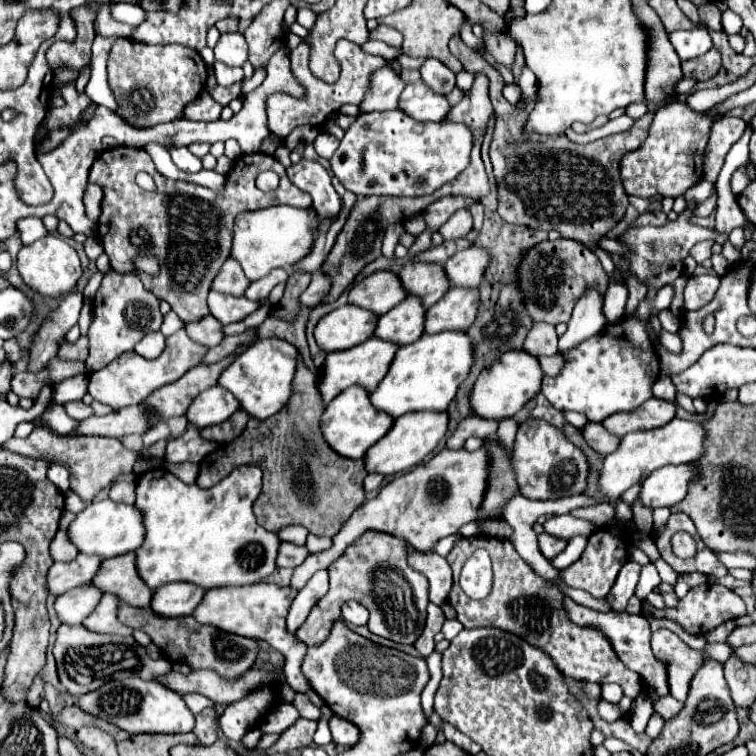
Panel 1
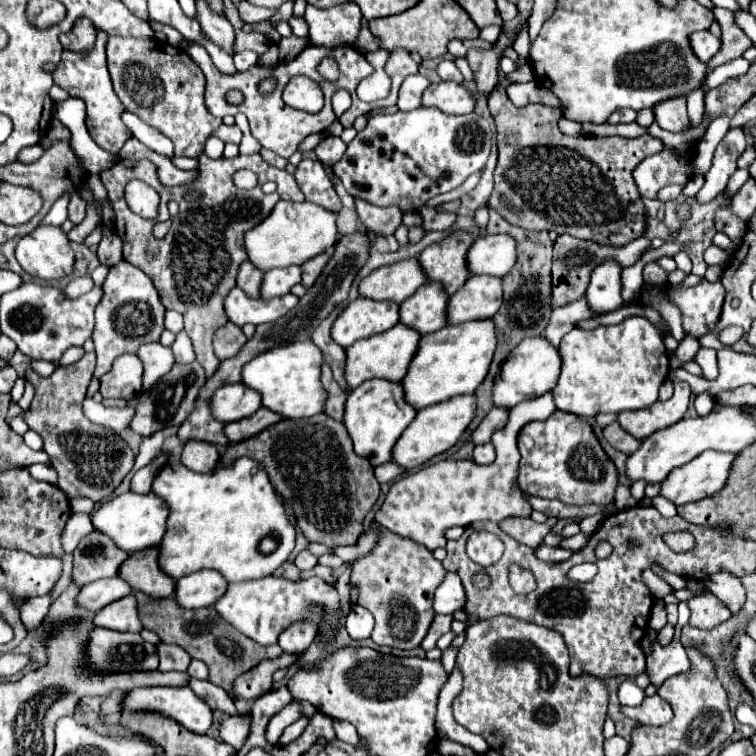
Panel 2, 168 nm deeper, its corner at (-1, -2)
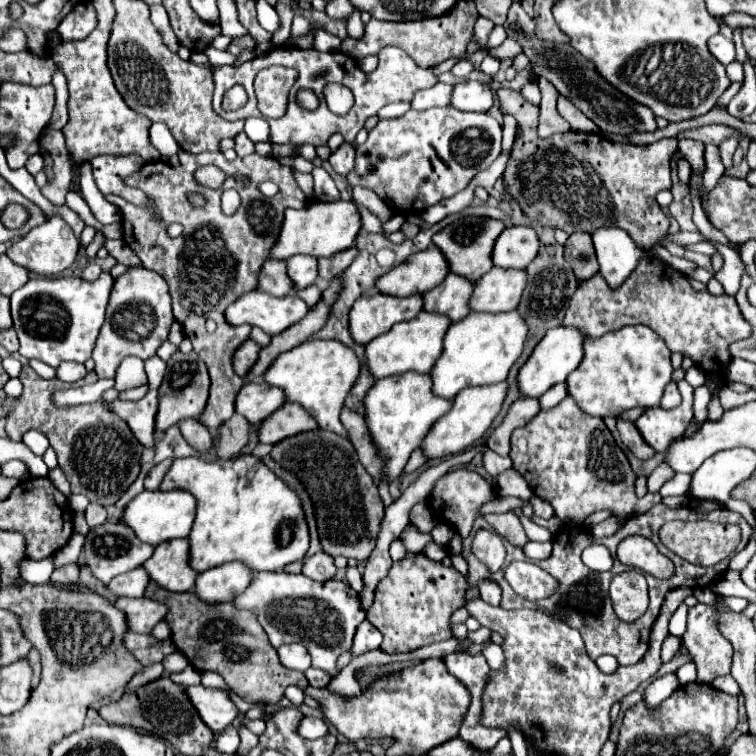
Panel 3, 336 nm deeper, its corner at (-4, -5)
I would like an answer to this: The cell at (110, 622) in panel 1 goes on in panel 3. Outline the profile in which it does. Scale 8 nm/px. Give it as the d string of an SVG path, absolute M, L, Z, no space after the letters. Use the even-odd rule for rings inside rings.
M120 596L116 600L116 608L126 614L126 622L130 632L150 634L152 628L164 620L168 614L168 606L150 598L126 598Z

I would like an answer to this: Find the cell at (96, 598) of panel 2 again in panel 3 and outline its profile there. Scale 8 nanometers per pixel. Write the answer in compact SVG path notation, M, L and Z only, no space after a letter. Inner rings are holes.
M144 566L140 568L134 568L130 572L124 572L120 576L116 576L108 588L112 590L114 596L130 596L130 598L140 598L144 596L144 590L150 582L150 576L148 572L144 570Z

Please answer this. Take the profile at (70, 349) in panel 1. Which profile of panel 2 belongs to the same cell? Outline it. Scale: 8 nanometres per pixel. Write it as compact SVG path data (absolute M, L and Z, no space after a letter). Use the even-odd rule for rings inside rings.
M85 353L77 363L69 367L59 365L53 375L45 379L29 369L25 379L35 385L35 399L25 411L25 423L29 423L29 429L41 435L43 451L49 455L51 465L57 469L59 487L65 491L65 495L71 499L87 497L93 501L103 501L131 471L135 455L115 431L91 423L81 411L93 369L95 353Z

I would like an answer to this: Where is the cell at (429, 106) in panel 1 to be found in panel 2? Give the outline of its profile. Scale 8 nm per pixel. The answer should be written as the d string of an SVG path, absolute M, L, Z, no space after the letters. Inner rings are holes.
M435 83L429 85L421 97L423 107L435 107L449 115L471 113L475 105L475 95L463 85L455 83Z

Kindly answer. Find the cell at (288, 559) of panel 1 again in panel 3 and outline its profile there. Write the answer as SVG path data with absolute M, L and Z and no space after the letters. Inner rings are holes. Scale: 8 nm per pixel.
M318 552L318 554L314 554L312 558L308 558L304 562L302 574L312 578L312 580L316 580L316 582L326 582L326 580L334 578L334 574L336 574L334 558L324 554L324 552Z

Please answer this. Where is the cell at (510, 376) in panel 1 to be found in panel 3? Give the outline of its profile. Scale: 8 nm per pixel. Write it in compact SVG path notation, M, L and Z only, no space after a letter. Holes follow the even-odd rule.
M576 326L552 328L552 332L548 332L548 336L544 336L544 340L540 340L540 344L534 348L528 362L520 368L520 374L518 374L520 392L524 396L540 398L556 382L564 382L568 374L574 372L584 358L584 338L586 336Z

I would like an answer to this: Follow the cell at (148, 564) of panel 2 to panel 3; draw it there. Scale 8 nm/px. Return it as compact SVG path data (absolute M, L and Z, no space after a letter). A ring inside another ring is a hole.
M188 538L158 544L152 558L144 564L150 578L172 592L188 592L198 572L188 564Z

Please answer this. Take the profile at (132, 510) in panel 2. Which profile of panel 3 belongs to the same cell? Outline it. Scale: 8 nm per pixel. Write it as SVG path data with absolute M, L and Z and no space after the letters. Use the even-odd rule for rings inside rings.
M144 490L126 506L124 524L130 526L142 542L158 546L164 540L186 538L188 532L192 530L194 516L196 516L196 498L190 492L182 492L182 490L168 490L168 492L154 490L154 492L150 492L150 490Z

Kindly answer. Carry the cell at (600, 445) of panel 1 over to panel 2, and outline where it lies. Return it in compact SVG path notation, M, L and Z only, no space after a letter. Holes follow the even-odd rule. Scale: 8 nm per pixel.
M619 423L607 425L607 427L603 429L603 437L605 437L605 441L607 441L613 449L617 449L617 451L621 451L621 453L625 453L625 455L633 453L633 451L639 447L639 439L633 439L627 431L621 429Z

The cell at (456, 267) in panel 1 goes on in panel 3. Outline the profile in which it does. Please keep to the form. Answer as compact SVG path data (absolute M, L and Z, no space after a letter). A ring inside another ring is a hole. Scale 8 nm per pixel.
M508 226L496 240L492 260L500 268L526 268L538 252L538 234L530 226Z

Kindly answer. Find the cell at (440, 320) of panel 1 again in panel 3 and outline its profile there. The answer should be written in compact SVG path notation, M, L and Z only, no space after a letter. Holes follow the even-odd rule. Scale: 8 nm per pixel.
M492 268L480 280L470 300L476 312L508 312L518 306L526 284L526 270Z

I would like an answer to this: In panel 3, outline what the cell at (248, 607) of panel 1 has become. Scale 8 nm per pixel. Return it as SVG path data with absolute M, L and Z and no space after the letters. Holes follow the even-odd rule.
M282 570L258 572L234 604L260 616L260 624L274 648L292 642L304 644L314 658L314 668L324 670L330 676L338 674L338 656L350 650L358 624L366 620L366 610L360 604L358 592L354 592L346 582L328 580L322 584L306 578L304 574L288 574Z

